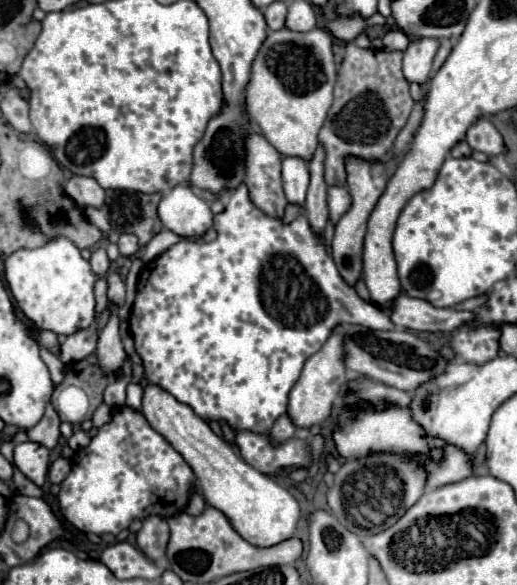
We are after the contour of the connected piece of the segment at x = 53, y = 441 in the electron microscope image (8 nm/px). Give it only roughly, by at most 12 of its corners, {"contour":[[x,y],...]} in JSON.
{"contour":[[49,403],[43,419],[27,429],[29,441],[53,449],[61,437],[55,407]]}

